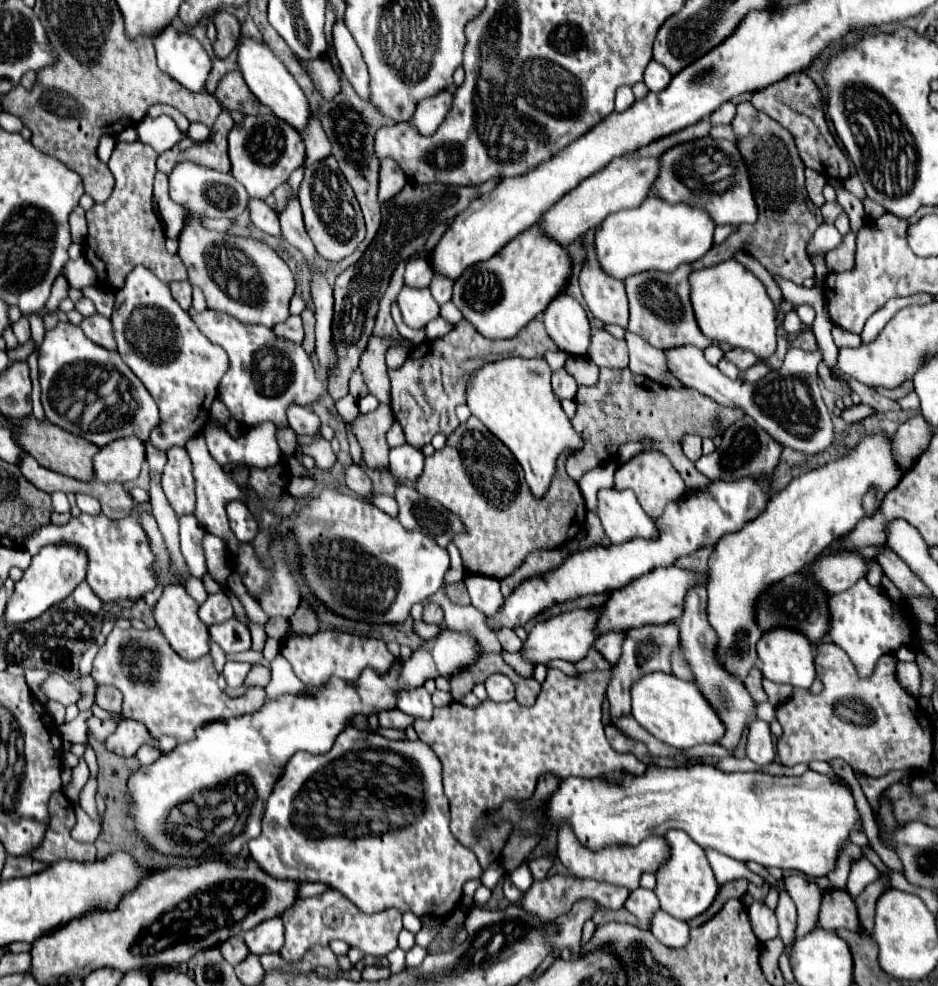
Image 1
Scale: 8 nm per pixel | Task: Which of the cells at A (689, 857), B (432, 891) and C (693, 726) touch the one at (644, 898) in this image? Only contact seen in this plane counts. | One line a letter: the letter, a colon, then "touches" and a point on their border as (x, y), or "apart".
A: touches (657, 898)
B: apart
C: apart

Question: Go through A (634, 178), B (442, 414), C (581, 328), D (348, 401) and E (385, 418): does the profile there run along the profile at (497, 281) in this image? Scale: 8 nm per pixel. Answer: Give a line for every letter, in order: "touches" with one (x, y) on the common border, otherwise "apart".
A: touches (550, 237)
B: touches (496, 339)
C: touches (550, 301)
D: apart
E: apart

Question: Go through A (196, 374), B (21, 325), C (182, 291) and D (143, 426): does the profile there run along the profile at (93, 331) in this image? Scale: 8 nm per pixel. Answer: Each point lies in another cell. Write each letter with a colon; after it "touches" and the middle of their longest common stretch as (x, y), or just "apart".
A: touches (114, 335)
B: apart
C: apart
D: touches (94, 341)

